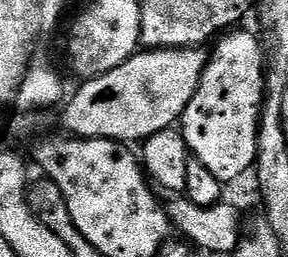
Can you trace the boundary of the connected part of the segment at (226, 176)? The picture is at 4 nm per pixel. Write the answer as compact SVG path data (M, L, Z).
M233 29L216 40L191 105L181 115L179 130L189 154L223 185L254 170L257 162L257 123L265 100L267 56L263 43L249 31Z

